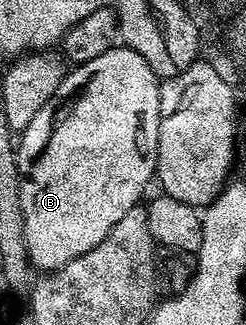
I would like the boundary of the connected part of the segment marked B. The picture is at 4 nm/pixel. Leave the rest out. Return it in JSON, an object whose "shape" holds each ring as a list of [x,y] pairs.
{"shape":[[[117,45],[110,48],[102,57],[94,57],[94,61],[77,63],[65,74],[62,85],[38,109],[34,121],[26,125],[24,131],[19,132],[18,146],[16,149],[16,164],[20,170],[20,188],[22,189],[22,213],[25,221],[25,243],[28,250],[28,260],[33,268],[44,273],[51,273],[60,267],[66,266],[70,261],[82,257],[82,253],[90,253],[94,245],[98,245],[108,236],[110,229],[130,213],[141,202],[144,190],[148,187],[148,182],[153,182],[156,174],[156,158],[158,157],[158,125],[160,124],[160,84],[161,80],[146,65],[146,57],[142,57],[134,48]]]}

